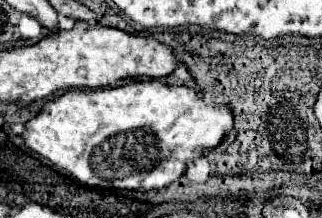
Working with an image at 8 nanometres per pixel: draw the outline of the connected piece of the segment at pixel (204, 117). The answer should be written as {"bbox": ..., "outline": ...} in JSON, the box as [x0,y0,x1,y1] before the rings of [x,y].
{"bbox":[23,79,233,191],"outline":[[[151,79],[151,81],[131,81],[127,85],[121,87],[111,87],[111,89],[99,89],[99,91],[67,91],[61,97],[55,97],[51,101],[45,103],[45,107],[37,113],[35,119],[31,119],[25,125],[25,133],[23,133],[23,141],[25,145],[35,151],[37,155],[49,159],[55,167],[69,171],[77,181],[81,181],[83,185],[95,187],[95,189],[105,189],[105,191],[113,191],[113,189],[127,189],[127,191],[135,191],[135,189],[163,189],[167,185],[171,185],[173,181],[177,181],[183,173],[185,173],[185,165],[187,159],[199,157],[203,155],[205,149],[213,149],[221,143],[221,139],[225,137],[225,133],[229,133],[233,129],[233,113],[225,107],[225,105],[211,105],[201,101],[199,93],[191,87],[169,87],[165,83],[161,83],[159,79]]]}

